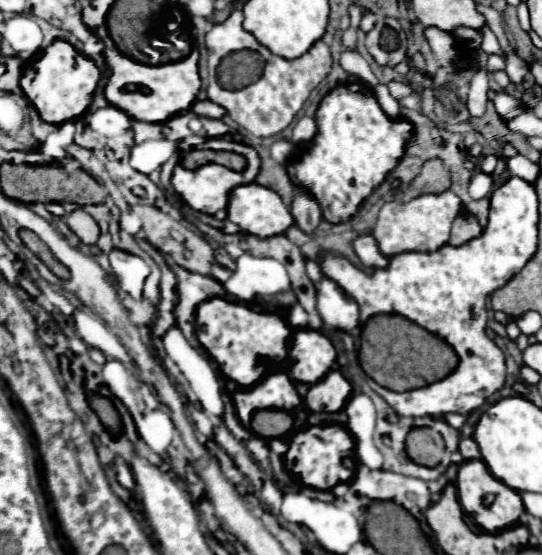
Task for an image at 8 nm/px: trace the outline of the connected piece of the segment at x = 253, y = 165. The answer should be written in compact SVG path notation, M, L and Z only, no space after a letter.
M209 139L209 141L219 141L219 149L221 151L235 151L239 155L243 155L247 159L247 165L243 171L231 171L227 167L221 167L221 165L203 165L203 167L197 167L197 169L185 169L185 167L175 167L173 171L173 177L171 177L171 183L175 187L175 191L181 195L181 199L193 207L195 211L203 211L203 213L209 213L209 215L215 215L217 211L225 209L225 203L227 203L227 195L231 193L231 189L235 189L235 185L245 185L247 181L255 181L257 173L259 173L259 167L261 167L261 159L257 155L257 151L253 147L247 147L247 145L241 145L241 143L235 143L235 141L223 141L223 139Z

